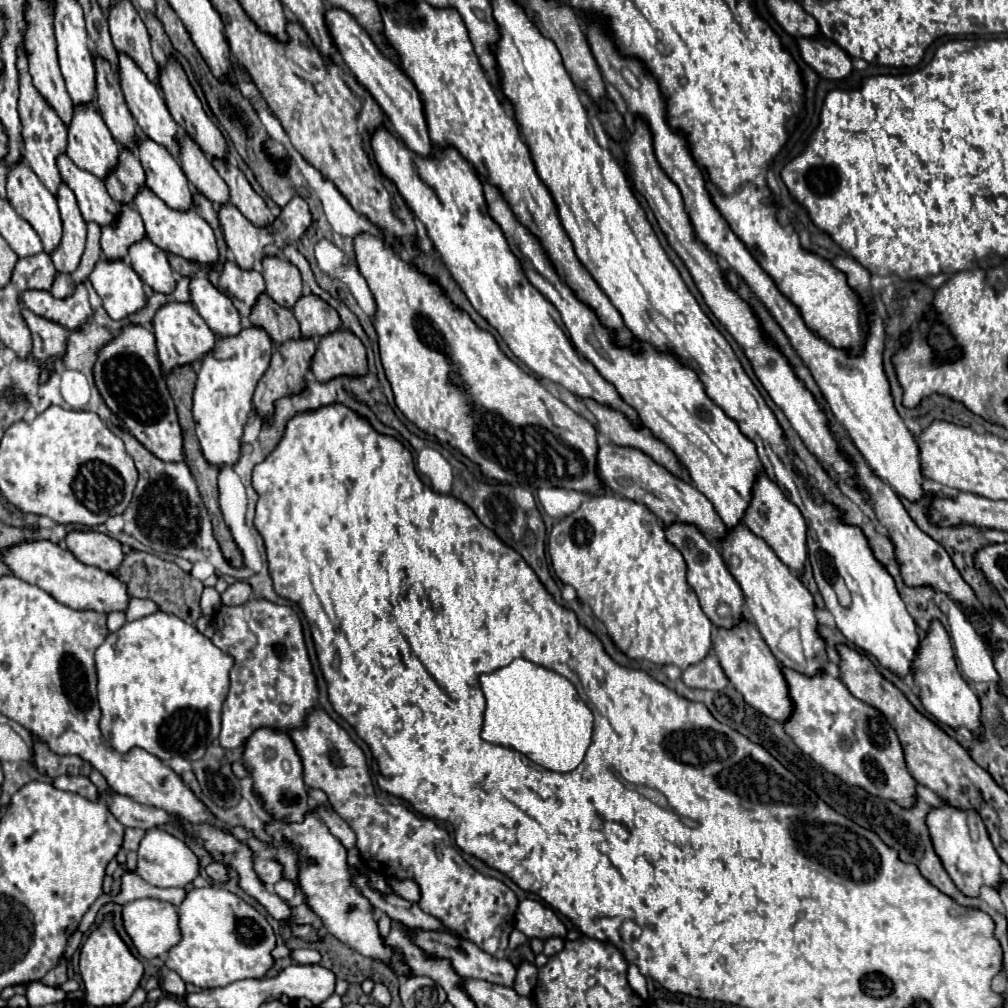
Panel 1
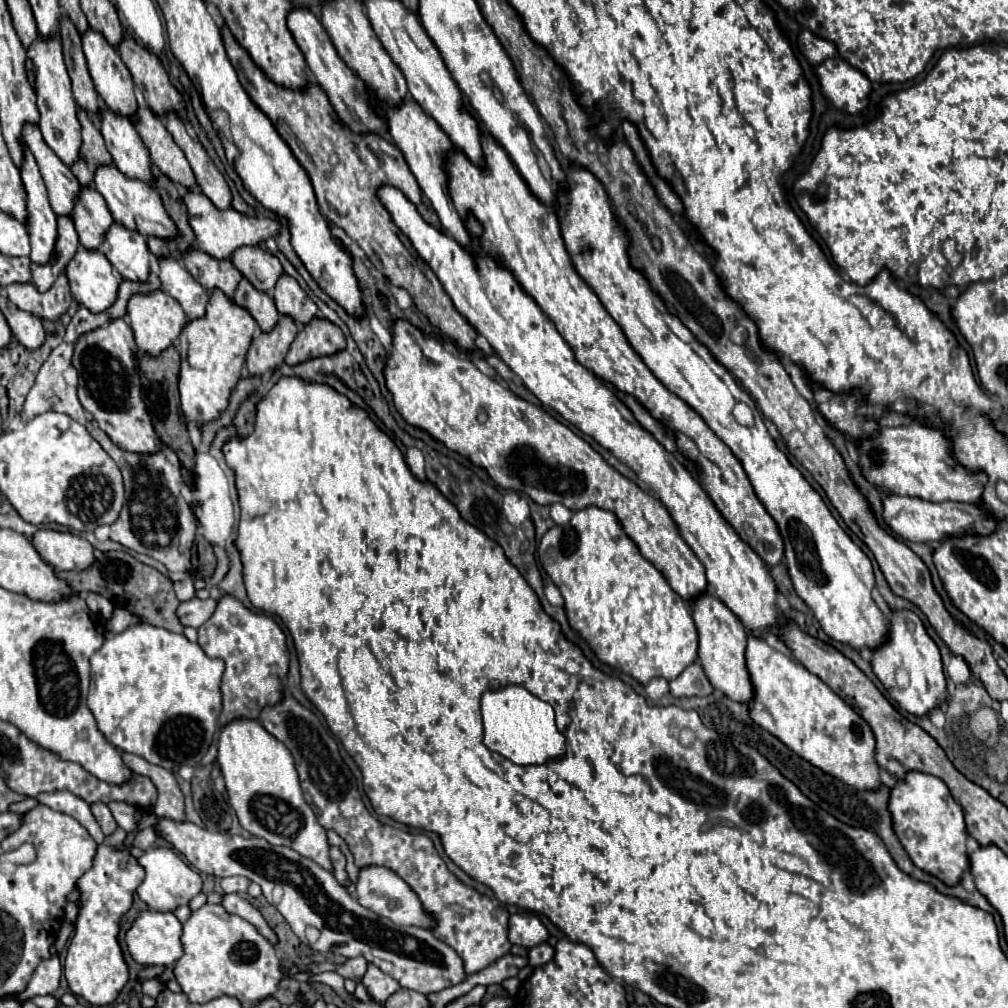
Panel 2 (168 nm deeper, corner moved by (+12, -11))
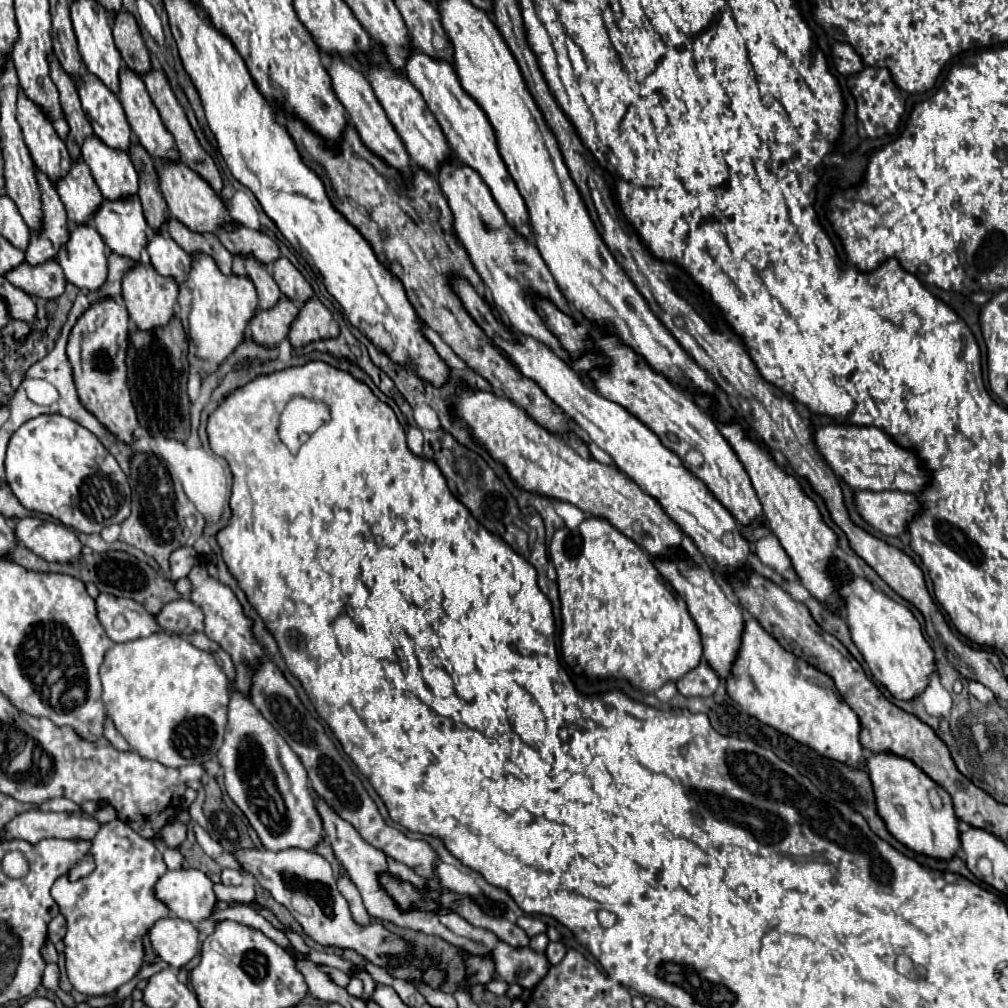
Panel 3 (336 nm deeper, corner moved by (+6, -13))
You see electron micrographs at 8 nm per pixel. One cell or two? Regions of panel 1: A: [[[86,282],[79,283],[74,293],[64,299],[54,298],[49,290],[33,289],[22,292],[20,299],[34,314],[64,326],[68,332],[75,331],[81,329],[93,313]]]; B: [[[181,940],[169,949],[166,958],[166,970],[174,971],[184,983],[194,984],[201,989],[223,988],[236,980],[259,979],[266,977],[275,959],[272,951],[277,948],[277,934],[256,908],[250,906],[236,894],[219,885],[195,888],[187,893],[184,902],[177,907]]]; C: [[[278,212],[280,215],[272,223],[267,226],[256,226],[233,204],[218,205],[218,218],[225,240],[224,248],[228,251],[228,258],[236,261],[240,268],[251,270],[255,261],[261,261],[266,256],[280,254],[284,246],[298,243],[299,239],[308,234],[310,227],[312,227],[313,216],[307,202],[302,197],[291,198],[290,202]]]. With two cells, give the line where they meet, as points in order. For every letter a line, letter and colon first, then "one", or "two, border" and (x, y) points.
A: one
B: one
C: one

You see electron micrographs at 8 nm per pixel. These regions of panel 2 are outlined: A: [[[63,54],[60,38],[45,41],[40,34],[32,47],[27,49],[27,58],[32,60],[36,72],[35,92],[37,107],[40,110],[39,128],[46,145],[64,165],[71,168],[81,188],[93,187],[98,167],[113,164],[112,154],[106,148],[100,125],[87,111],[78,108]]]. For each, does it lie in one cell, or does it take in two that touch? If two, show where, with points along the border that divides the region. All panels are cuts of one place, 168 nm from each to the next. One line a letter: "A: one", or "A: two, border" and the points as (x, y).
A: two, border (78, 108), (82, 143), (78, 161), (70, 167)

